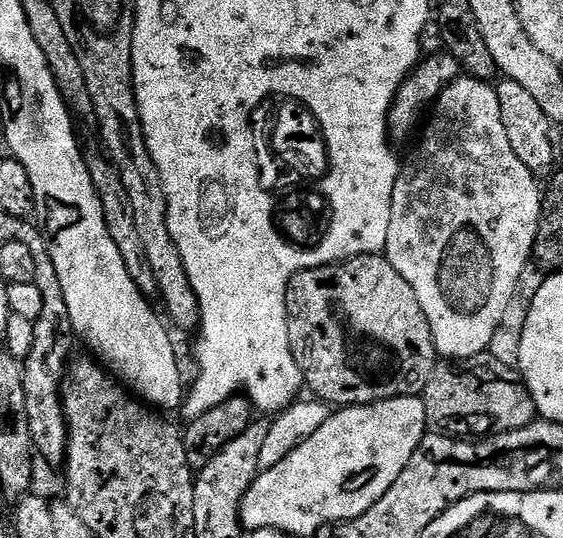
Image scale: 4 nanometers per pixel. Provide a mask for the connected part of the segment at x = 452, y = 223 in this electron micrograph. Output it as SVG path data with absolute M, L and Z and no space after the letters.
M460 75L453 84L445 87L445 91L435 100L433 108L429 113L429 120L426 122L427 134L423 142L415 149L411 162L404 164L399 171L399 178L393 187L393 199L391 200L391 214L389 215L389 239L385 256L387 262L413 287L413 295L417 295L417 303L421 303L421 311L425 311L425 319L429 319L429 327L433 335L436 354L440 358L453 361L464 361L470 357L476 357L479 353L486 353L492 347L491 340L515 297L515 288L527 269L527 261L532 260L535 251L535 240L537 239L537 227L539 216L543 210L543 193L540 182L534 173L517 159L513 147L509 143L509 135L505 132L505 123L501 123L501 103L495 94L495 85L480 81L478 77Z

